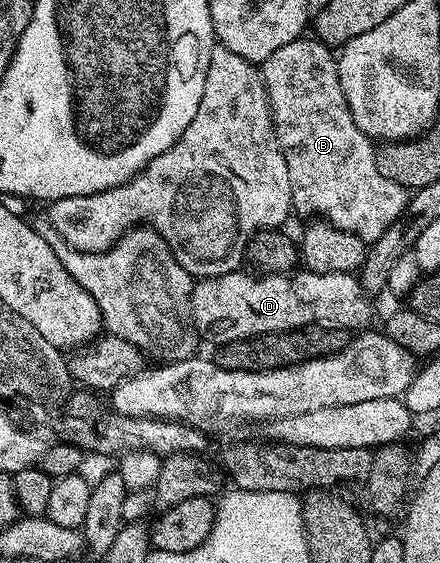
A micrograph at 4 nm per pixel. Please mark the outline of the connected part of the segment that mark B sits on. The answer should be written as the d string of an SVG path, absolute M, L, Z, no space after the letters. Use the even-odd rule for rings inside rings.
M301 35L294 43L278 47L270 59L262 62L268 112L276 142L286 159L286 167L290 167L293 210L308 217L304 219L320 218L329 221L334 227L350 231L364 242L371 243L384 234L390 223L403 215L410 193L394 183L394 179L386 179L386 175L378 171L377 146L372 138L360 130L358 123L354 123L354 115L350 115L350 107L338 79L337 60L337 54L312 35Z

